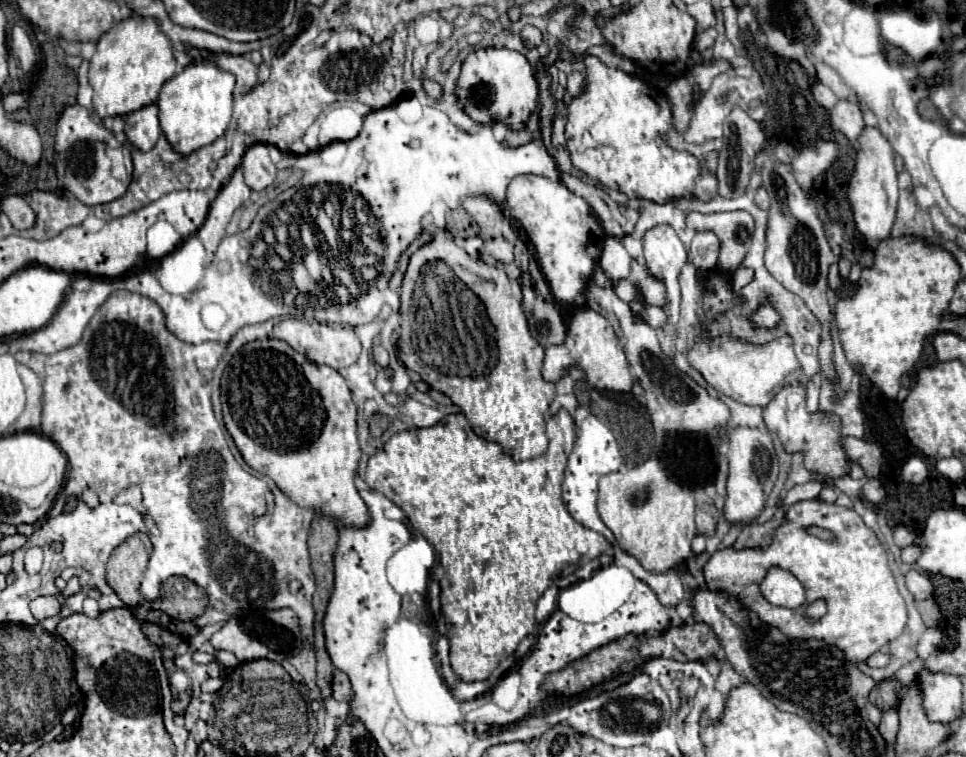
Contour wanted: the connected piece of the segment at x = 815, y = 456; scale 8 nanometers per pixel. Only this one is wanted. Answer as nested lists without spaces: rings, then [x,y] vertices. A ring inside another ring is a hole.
[[[796,383],[796,385],[786,385],[778,391],[778,395],[764,407],[764,423],[770,431],[774,431],[780,441],[782,441],[782,447],[786,453],[804,453],[804,467],[812,473],[820,473],[824,475],[828,481],[834,481],[838,477],[844,477],[850,473],[850,459],[842,447],[842,419],[836,415],[836,413],[828,413],[828,411],[814,411],[810,413],[806,409],[806,389]]]

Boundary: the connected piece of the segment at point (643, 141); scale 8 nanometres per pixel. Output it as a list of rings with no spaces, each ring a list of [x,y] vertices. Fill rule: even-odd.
[[[586,57],[584,65],[586,89],[580,97],[570,101],[566,123],[566,141],[574,167],[608,189],[656,203],[688,195],[694,195],[702,201],[716,197],[716,177],[712,173],[702,175],[698,161],[690,153],[674,151],[664,143],[662,135],[668,131],[672,117],[670,103],[664,93],[658,93],[632,75],[602,65],[596,57]],[[584,131],[588,131],[598,145],[614,147],[614,157],[606,161],[592,153],[578,153]]]

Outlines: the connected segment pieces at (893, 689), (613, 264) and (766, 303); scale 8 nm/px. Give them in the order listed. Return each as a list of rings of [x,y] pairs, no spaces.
[[[882,681],[880,685],[876,685],[870,693],[870,701],[880,699],[880,709],[890,709],[890,707],[898,707],[898,683],[894,681]]]
[[[606,237],[598,263],[600,263],[602,271],[612,281],[620,281],[620,279],[628,277],[628,273],[630,273],[630,261],[632,261],[632,257],[622,247],[622,243],[618,239],[614,239],[614,237]]]
[[[764,299],[756,311],[748,313],[748,321],[754,329],[772,329],[772,325],[776,327],[776,323],[782,323],[782,315],[776,311],[770,299]]]

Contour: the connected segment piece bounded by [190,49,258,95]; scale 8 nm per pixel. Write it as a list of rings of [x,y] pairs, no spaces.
[[[192,49],[190,53],[196,59],[214,59],[218,63],[218,67],[236,75],[236,93],[238,95],[248,93],[258,83],[258,67],[242,55],[210,55],[210,53],[202,53],[196,49]]]

